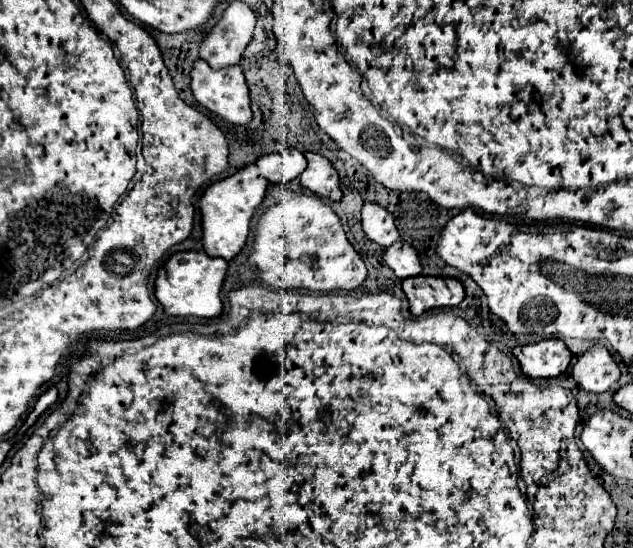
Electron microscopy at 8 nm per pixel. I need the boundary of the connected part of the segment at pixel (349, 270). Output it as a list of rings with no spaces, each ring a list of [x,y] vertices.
[[[306,194],[278,202],[260,216],[248,262],[260,272],[266,284],[286,290],[354,290],[366,280],[366,266],[348,242],[336,212],[318,196]]]

